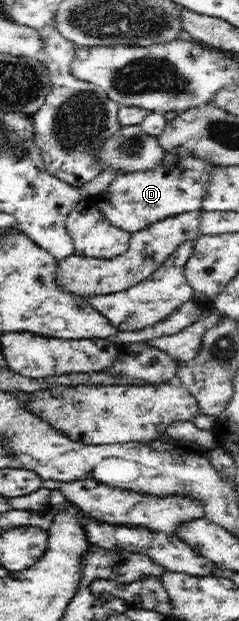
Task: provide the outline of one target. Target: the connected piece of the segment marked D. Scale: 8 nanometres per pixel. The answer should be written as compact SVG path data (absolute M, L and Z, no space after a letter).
M176 150L166 152L165 159L166 163L154 173L117 176L100 195L92 198L92 206L100 210L102 220L131 237L165 219L191 211L198 212L204 197L204 167L212 165L196 158L181 157Z

